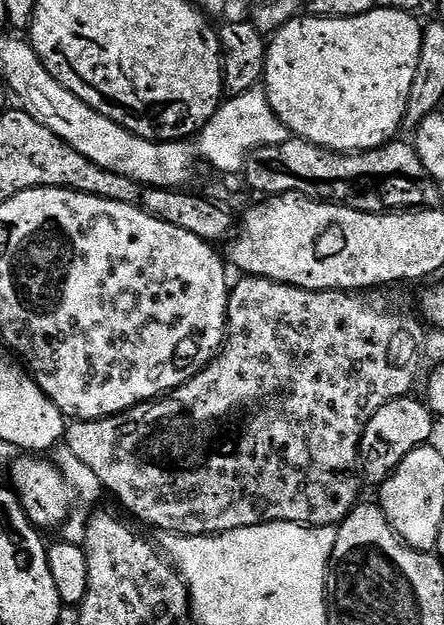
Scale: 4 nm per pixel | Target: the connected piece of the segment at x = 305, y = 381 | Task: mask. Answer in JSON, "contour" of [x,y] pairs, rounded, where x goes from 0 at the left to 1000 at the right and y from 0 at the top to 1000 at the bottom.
{"contour":[[[545,440],[534,446],[538,450],[534,451],[529,448],[525,451],[518,477],[514,478],[509,544],[500,547],[500,555],[491,560],[489,568],[446,598],[432,606],[423,606],[423,613],[414,613],[403,622],[392,624],[387,640],[401,648],[356,648],[365,645],[345,640],[329,642],[322,648],[309,648],[288,658],[264,661],[234,670],[207,670],[205,674],[160,672],[149,683],[149,698],[144,701],[146,717],[158,718],[162,728],[171,728],[171,734],[180,734],[180,741],[189,741],[189,747],[207,747],[207,755],[216,758],[216,766],[225,766],[232,784],[245,794],[250,789],[252,794],[266,795],[268,805],[279,813],[295,814],[324,838],[340,840],[342,845],[356,846],[354,850],[363,850],[365,853],[396,853],[405,859],[471,859],[475,853],[511,853],[514,850],[532,850],[534,846],[568,843],[570,840],[601,840],[615,834],[646,834],[649,837],[667,837],[669,840],[750,840],[759,843],[770,838],[773,830],[795,818],[797,810],[809,806],[811,802],[811,795],[806,795],[806,776],[811,778],[806,717],[824,688],[824,677],[838,664],[847,664],[847,658],[856,658],[856,651],[883,645],[896,635],[917,634],[930,624],[923,621],[930,619],[932,608],[941,603],[941,582],[953,582],[955,578],[962,528],[939,506],[932,509],[928,502],[912,501],[905,494],[894,494],[874,477],[858,475],[858,467],[851,466],[827,469],[815,466],[764,466],[759,462],[694,466],[691,462],[669,462],[655,456],[633,456],[628,450],[608,450],[599,443],[559,443]]]}

